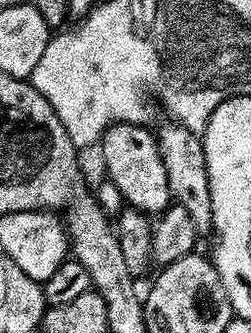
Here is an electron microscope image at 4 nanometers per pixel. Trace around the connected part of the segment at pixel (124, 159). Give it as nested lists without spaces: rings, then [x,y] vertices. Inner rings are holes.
[[[119,122],[111,126],[103,133],[101,147],[103,146],[103,166],[107,169],[106,177],[121,192],[124,203],[128,207],[141,210],[148,216],[158,216],[172,205],[173,199],[169,192],[169,180],[165,176],[165,164],[161,160],[159,151],[159,140],[154,133],[147,131],[148,127],[134,122]]]

